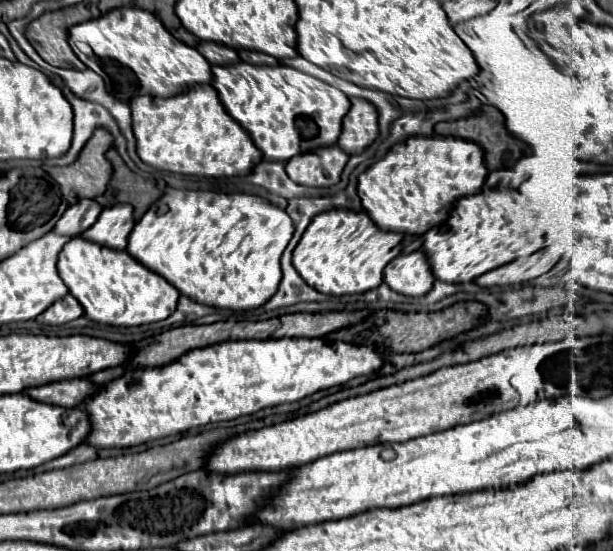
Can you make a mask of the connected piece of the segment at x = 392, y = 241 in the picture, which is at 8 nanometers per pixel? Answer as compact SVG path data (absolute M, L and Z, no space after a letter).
M333 209L319 213L303 233L293 251L293 267L313 289L325 295L341 297L377 289L383 283L383 269L401 255L401 233L381 231L371 217L361 211Z

